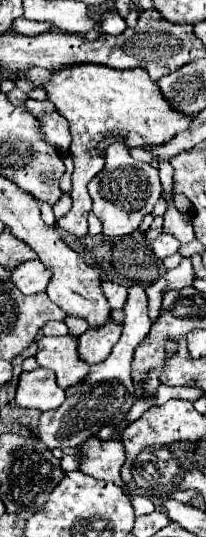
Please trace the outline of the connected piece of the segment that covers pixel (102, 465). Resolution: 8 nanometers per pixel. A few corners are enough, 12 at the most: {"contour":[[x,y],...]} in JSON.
{"contour":[[88,440],[80,472],[126,488],[120,468],[124,446],[116,440]]}

